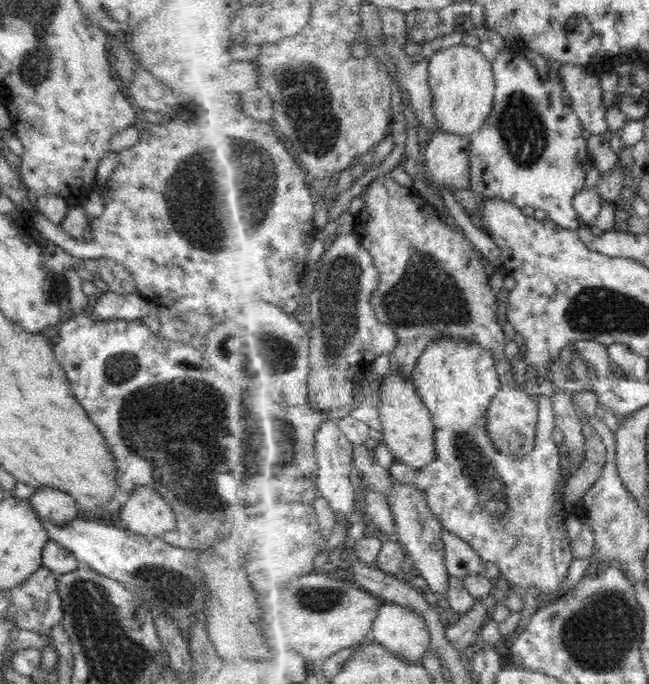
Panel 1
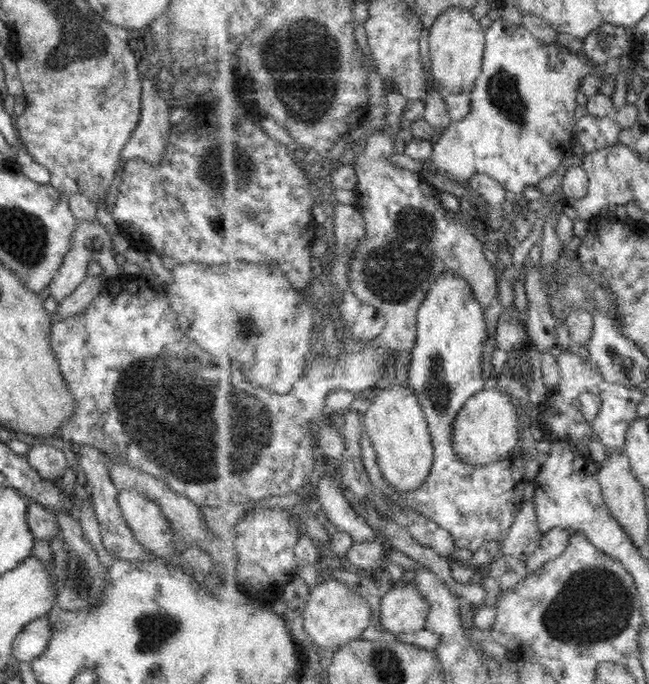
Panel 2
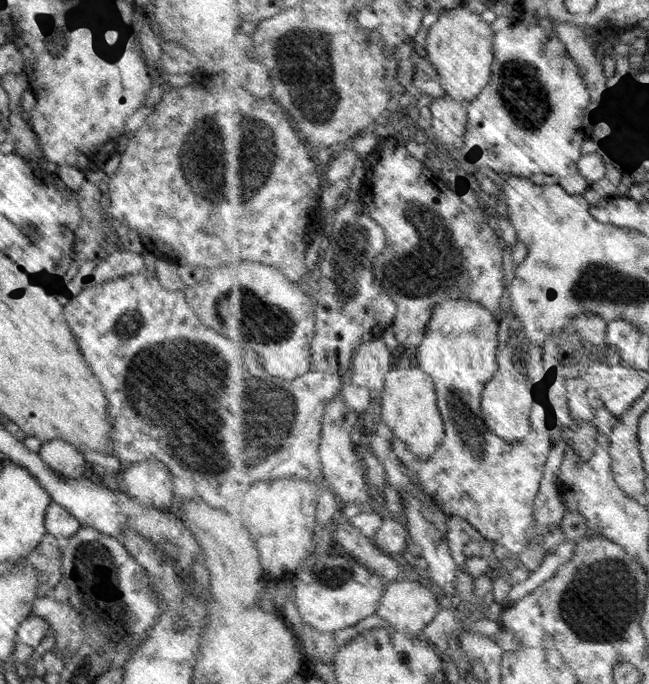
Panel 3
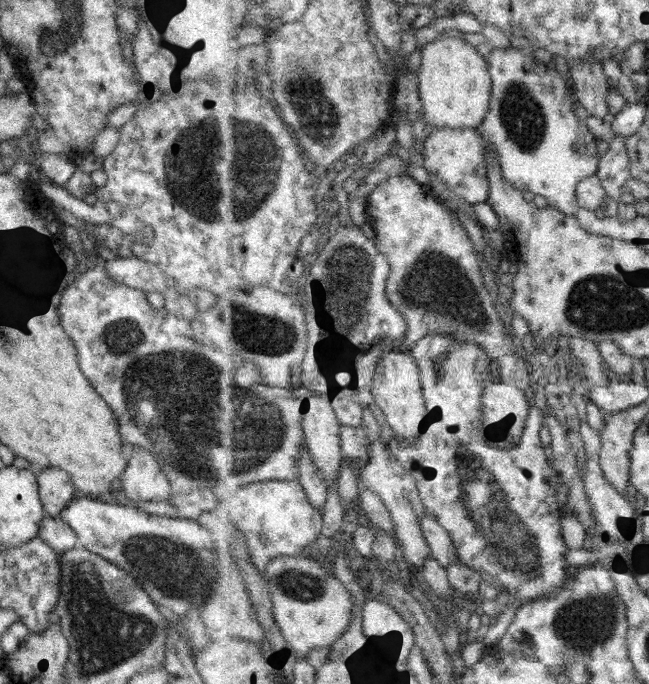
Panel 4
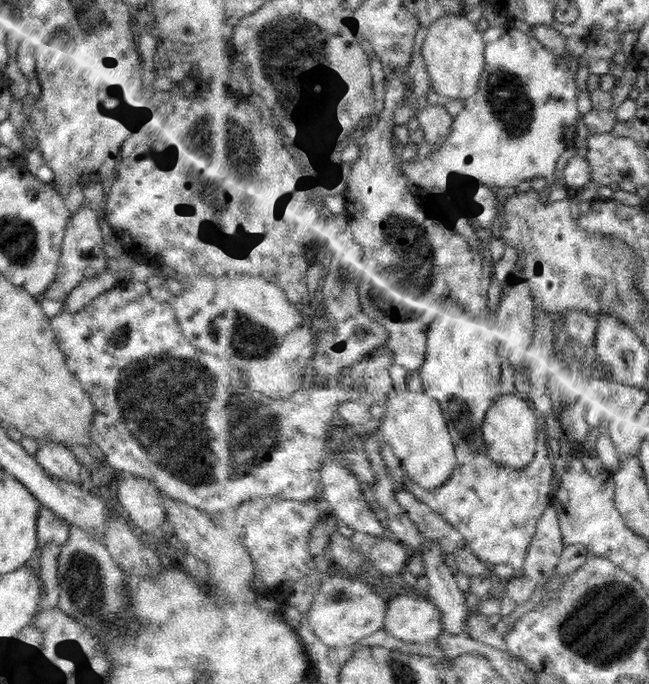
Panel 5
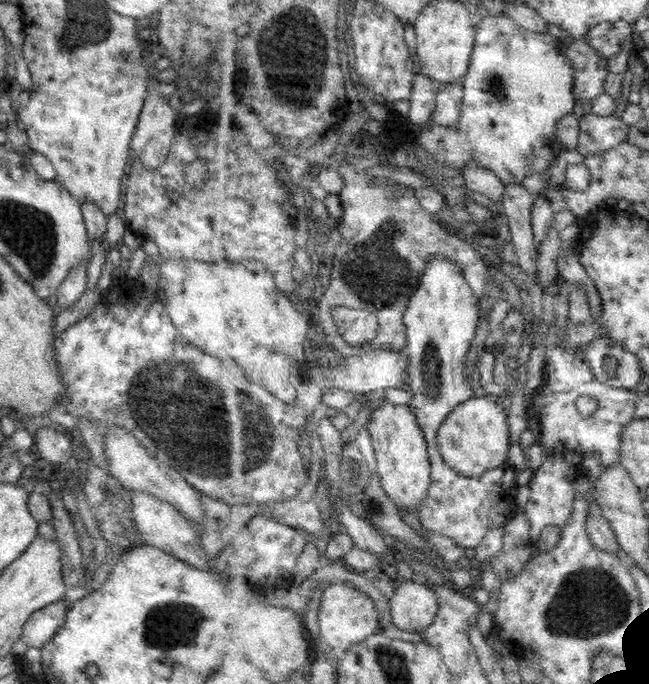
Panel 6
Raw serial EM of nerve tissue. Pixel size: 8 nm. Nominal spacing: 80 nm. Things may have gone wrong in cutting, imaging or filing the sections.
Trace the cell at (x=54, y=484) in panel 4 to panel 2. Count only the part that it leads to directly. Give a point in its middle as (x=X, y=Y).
(x=49, y=463)

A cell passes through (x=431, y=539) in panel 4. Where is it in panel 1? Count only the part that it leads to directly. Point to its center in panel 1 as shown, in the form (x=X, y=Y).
(x=462, y=560)

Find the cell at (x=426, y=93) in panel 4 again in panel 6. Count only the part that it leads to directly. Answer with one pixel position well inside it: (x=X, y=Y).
(x=446, y=35)

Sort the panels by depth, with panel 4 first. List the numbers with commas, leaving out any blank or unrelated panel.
4, 1, 3, 5, 2, 6

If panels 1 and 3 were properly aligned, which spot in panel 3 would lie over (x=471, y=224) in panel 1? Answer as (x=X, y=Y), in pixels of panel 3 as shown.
(x=483, y=196)

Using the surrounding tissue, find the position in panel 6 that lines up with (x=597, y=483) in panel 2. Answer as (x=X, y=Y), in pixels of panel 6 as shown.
(x=593, y=486)

